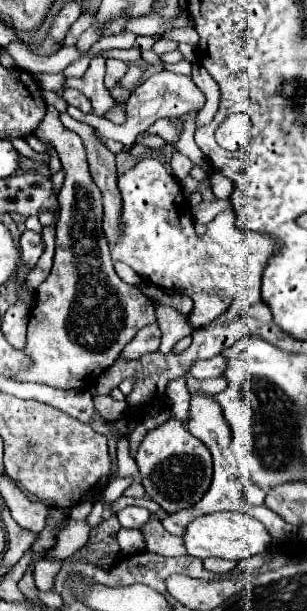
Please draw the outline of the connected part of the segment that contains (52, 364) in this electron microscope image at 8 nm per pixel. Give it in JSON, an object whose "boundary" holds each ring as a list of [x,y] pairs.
{"boundary":[[[50,105],[46,117],[40,121],[40,127],[36,127],[34,135],[38,139],[50,141],[56,147],[62,167],[66,169],[66,181],[60,189],[54,265],[48,279],[36,291],[36,303],[32,307],[28,323],[28,343],[24,353],[32,357],[32,367],[28,371],[22,371],[18,377],[20,381],[44,383],[48,387],[58,389],[92,389],[96,385],[96,379],[120,357],[124,345],[134,339],[136,331],[154,323],[156,315],[152,305],[142,311],[142,291],[124,283],[114,271],[114,263],[108,251],[108,239],[102,231],[102,199],[98,187],[92,183],[82,139],[60,123],[58,111]]]}

